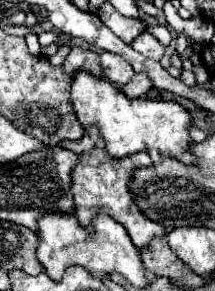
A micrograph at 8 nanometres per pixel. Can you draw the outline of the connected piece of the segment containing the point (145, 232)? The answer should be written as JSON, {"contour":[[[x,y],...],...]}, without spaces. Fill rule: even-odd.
{"contour":[[[94,147],[88,153],[80,155],[80,163],[76,163],[76,169],[72,169],[72,195],[74,195],[74,205],[76,205],[76,217],[80,221],[80,225],[88,225],[92,221],[92,217],[102,211],[106,215],[110,215],[112,219],[116,219],[120,225],[124,225],[124,229],[128,231],[132,243],[142,249],[148,247],[148,243],[152,239],[160,239],[164,235],[162,225],[146,219],[140,209],[136,207],[132,193],[128,191],[128,181],[132,177],[132,171],[138,167],[148,167],[152,165],[148,153],[134,153],[132,157],[124,157],[124,159],[114,159],[108,157],[106,149],[98,149]]]}

